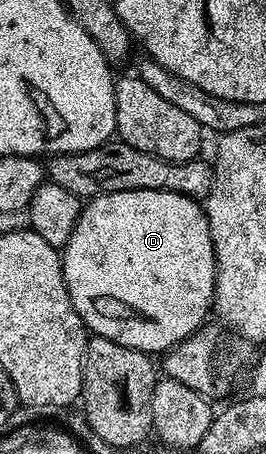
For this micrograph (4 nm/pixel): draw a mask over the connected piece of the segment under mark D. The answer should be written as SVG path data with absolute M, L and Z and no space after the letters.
M127 190L126 192L104 192L101 196L94 196L82 207L79 218L75 222L75 230L71 230L71 238L66 242L61 252L63 278L69 291L71 302L83 318L86 329L93 336L102 336L111 342L119 342L119 346L134 348L146 354L164 354L174 348L179 342L196 332L206 323L213 306L213 287L217 277L217 255L211 242L209 219L205 216L205 209L198 201L183 194L175 194L167 190Z

